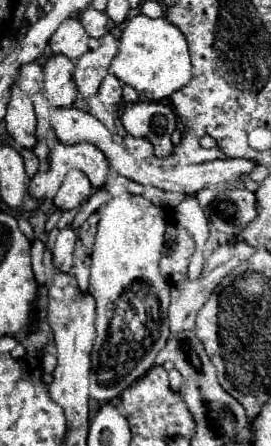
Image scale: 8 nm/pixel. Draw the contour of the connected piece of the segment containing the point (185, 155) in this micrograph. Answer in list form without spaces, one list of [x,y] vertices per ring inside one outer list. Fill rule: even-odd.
[[[197,139],[195,141],[181,141],[175,147],[175,153],[179,157],[179,163],[205,163],[205,161],[215,161],[215,159],[223,159],[225,155],[213,147],[213,149],[203,149]]]

